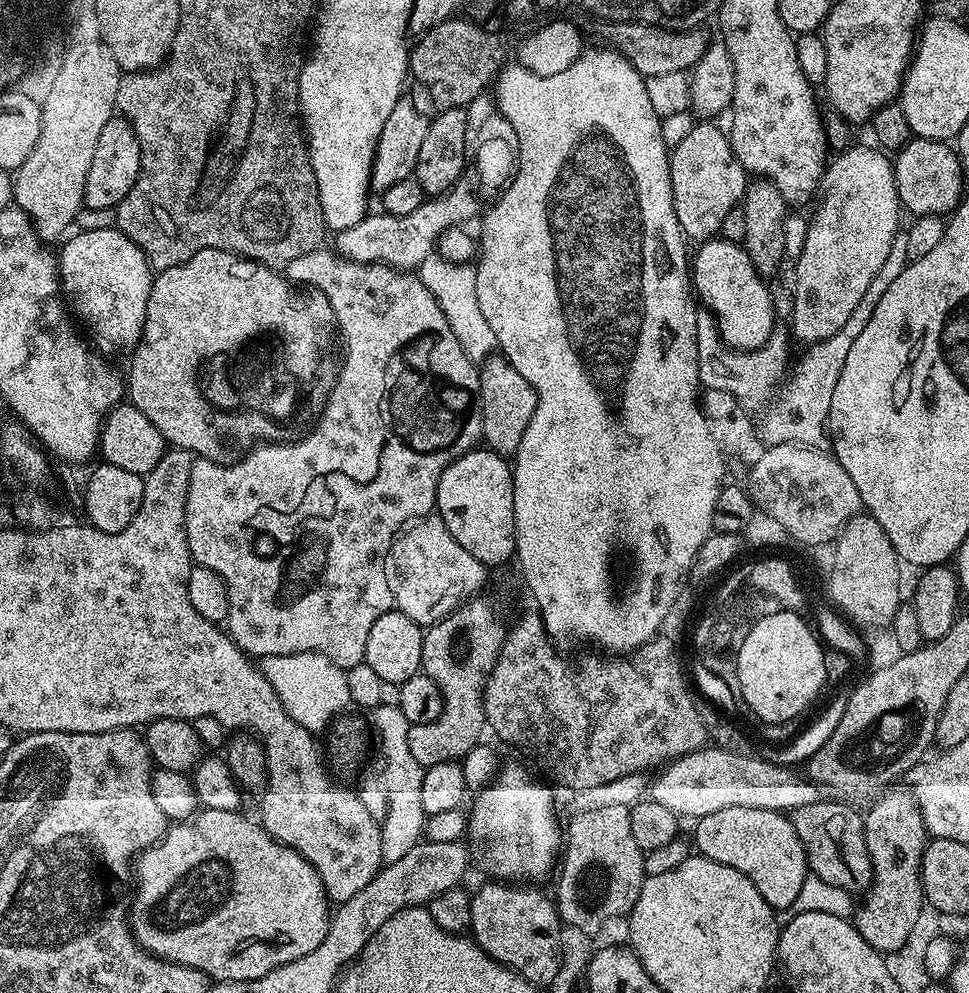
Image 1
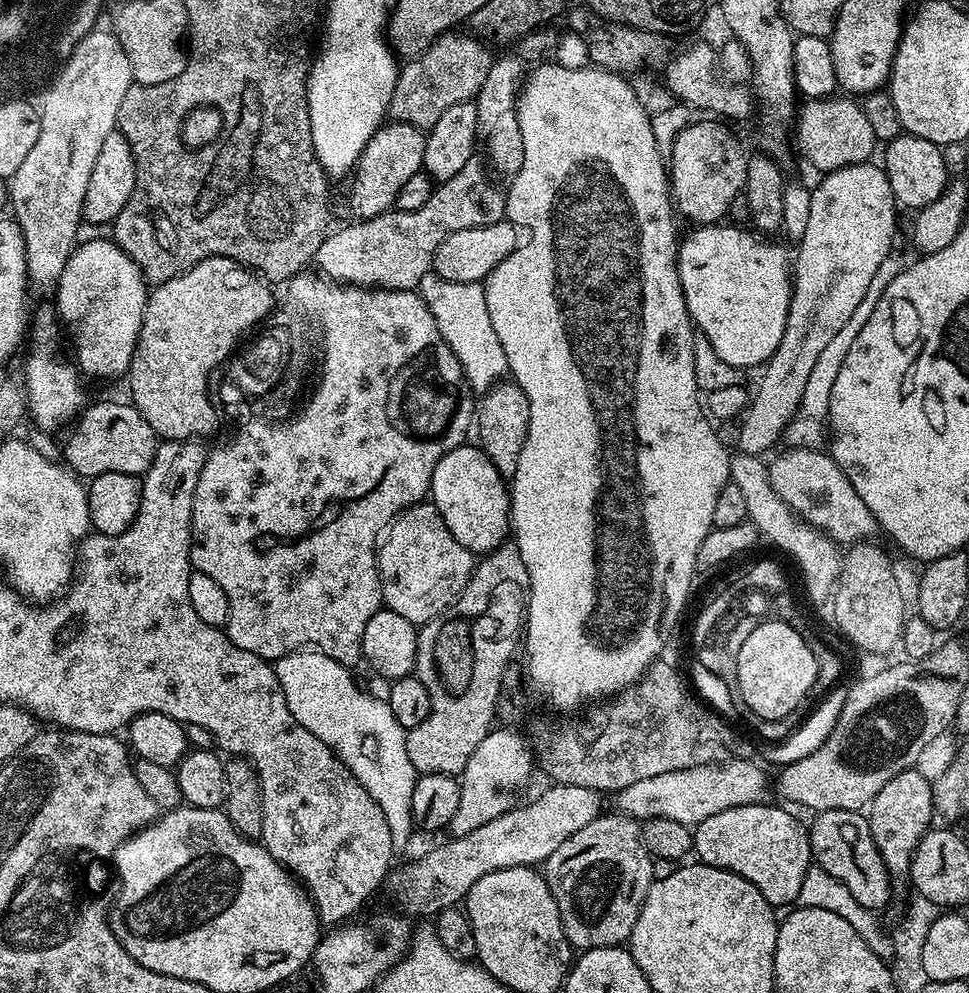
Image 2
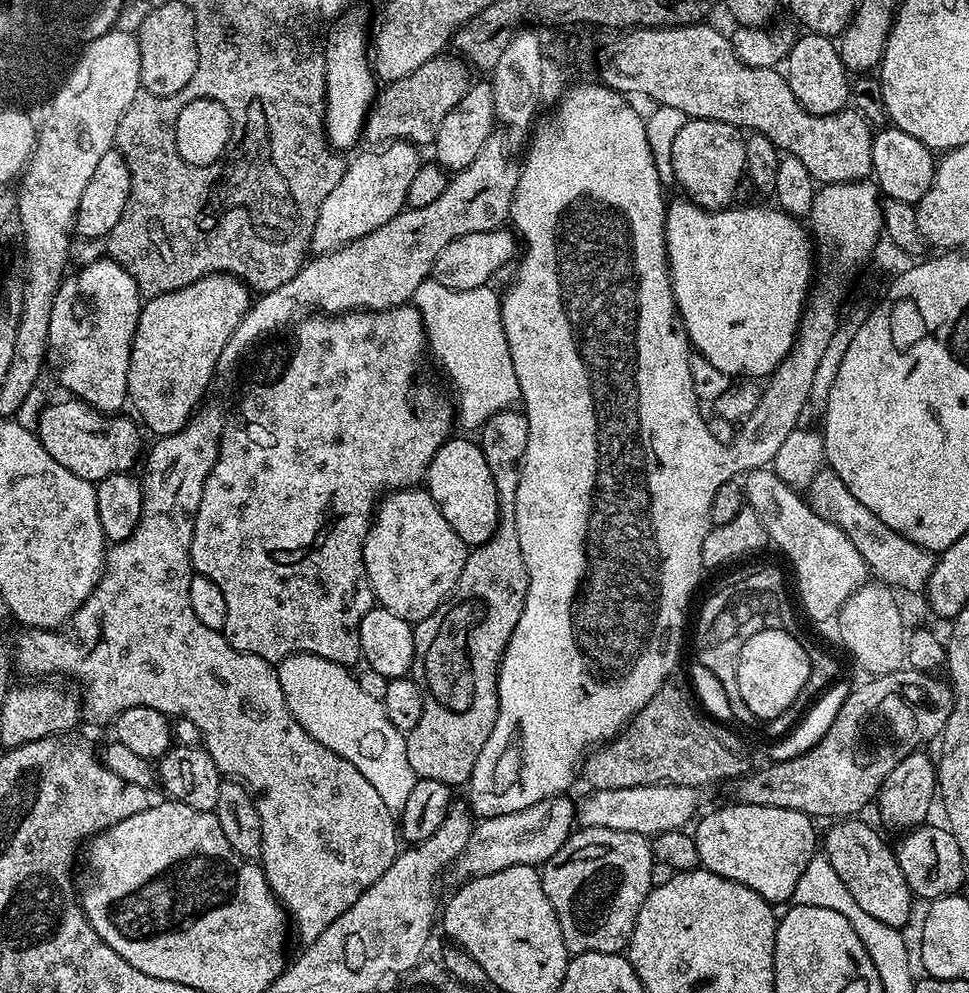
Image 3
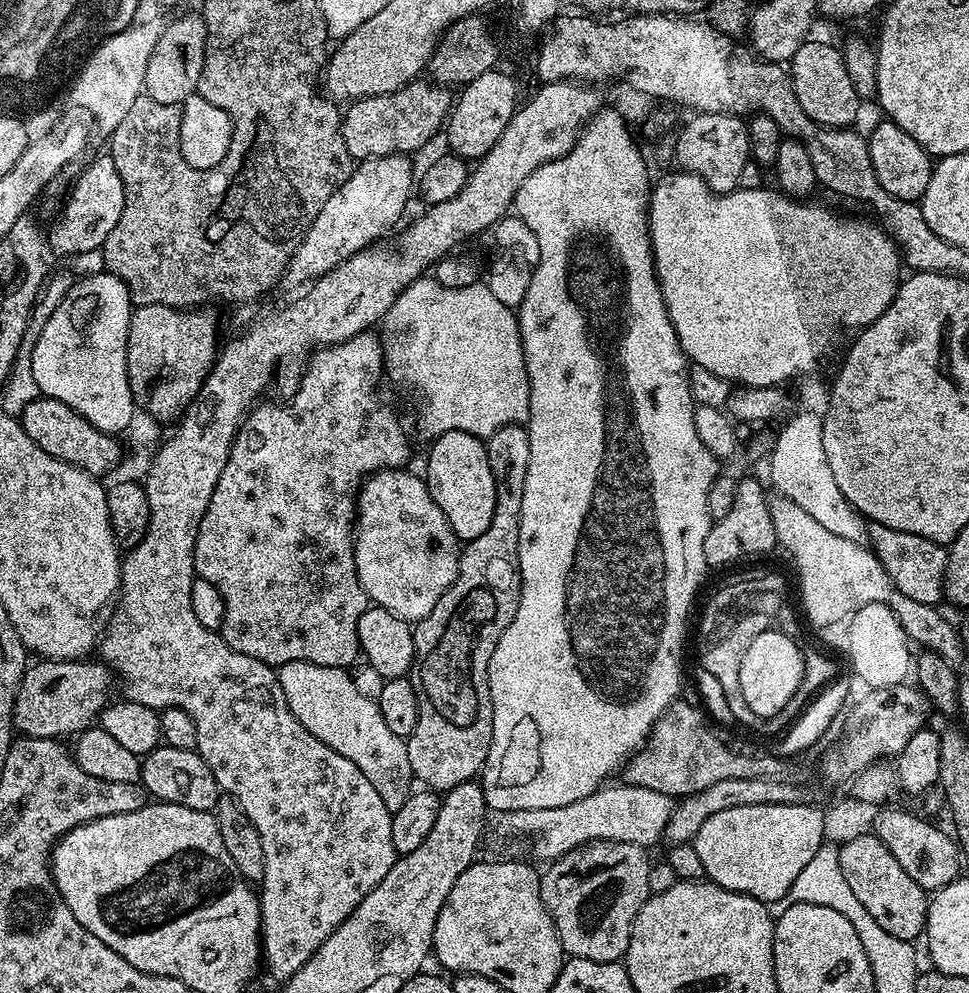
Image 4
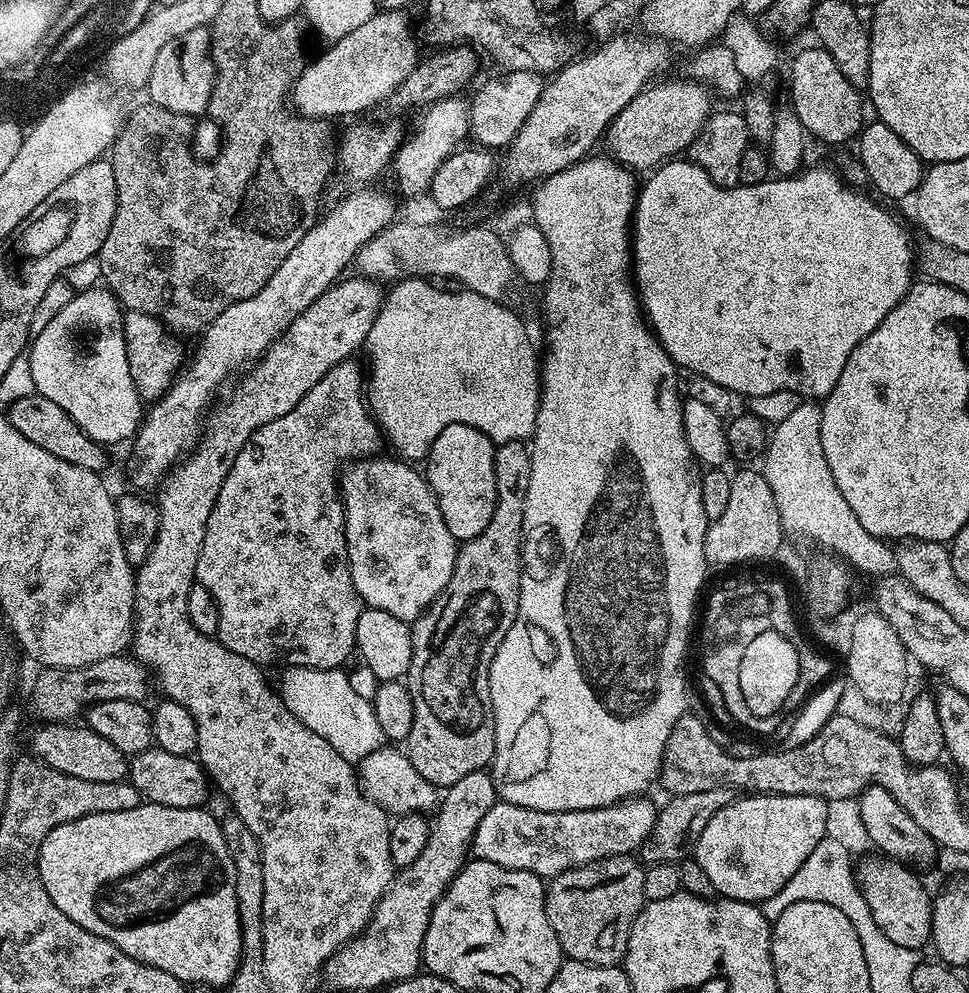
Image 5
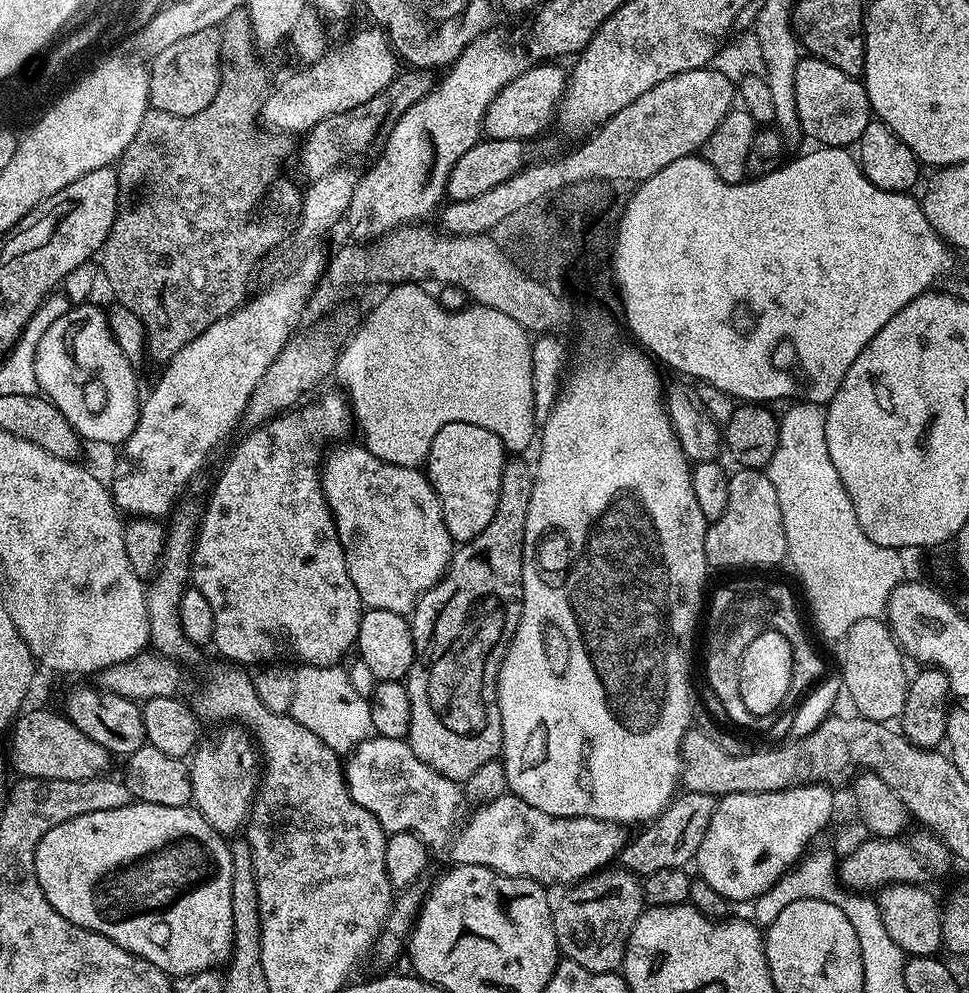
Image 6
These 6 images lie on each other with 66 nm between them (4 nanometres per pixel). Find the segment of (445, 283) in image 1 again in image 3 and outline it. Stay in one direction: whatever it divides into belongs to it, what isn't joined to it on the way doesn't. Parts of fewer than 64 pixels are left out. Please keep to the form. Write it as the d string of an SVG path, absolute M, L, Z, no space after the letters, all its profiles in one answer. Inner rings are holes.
M426 279L413 294L411 303L419 310L424 323L424 335L430 356L440 363L450 383L456 387L454 408L458 420L468 428L483 429L494 414L513 407L520 400L518 374L514 372L514 358L510 358L510 346L506 342L506 330L500 313L501 297L492 286L472 290L452 290L434 279Z

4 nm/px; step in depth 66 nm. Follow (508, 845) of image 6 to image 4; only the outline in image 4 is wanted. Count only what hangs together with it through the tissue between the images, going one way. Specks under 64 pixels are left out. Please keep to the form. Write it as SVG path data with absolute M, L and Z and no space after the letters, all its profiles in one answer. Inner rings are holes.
M624 784L620 788L608 787L601 786L586 798L570 802L570 806L507 813L501 819L504 821L500 828L506 835L516 836L525 857L533 856L528 858L533 861L544 860L543 862L556 861L576 848L596 841L649 846L648 844L663 837L666 822L670 822L674 807L673 797L654 790L636 788L633 784Z

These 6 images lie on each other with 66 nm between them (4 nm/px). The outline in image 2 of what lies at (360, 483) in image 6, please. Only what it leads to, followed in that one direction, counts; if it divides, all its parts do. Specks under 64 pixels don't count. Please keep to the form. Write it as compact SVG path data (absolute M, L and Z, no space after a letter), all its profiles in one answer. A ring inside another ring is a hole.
M421 502L405 509L388 525L386 535L378 548L376 566L380 570L383 607L390 609L394 614L402 614L402 618L406 618L412 624L423 626L438 613L443 612L459 596L468 579L472 577L474 556L466 550L466 546L454 542L454 534L446 530L446 522L442 522L435 504Z

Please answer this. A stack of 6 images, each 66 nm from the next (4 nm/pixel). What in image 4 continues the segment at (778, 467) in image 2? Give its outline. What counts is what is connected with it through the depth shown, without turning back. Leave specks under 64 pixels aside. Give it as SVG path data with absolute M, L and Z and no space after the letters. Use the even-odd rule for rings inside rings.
M874 522L867 525L866 536L871 551L902 594L926 605L936 606L943 601L946 558L948 557L945 545L940 545L932 539L922 538L921 535L891 530L888 526Z

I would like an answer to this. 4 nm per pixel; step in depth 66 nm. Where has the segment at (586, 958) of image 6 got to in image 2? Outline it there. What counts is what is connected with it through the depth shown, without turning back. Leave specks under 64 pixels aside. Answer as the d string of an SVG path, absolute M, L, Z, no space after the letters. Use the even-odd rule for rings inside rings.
M603 813L570 838L566 838L542 866L544 878L558 905L563 932L569 944L576 950L623 945L632 935L634 922L637 921L642 902L653 882L654 858L646 850L641 838L641 823L623 813L613 813Z

